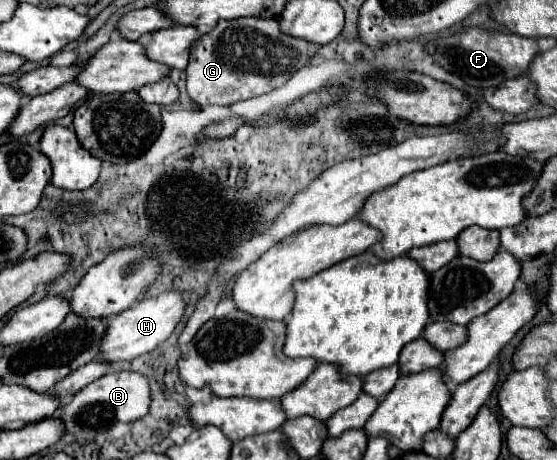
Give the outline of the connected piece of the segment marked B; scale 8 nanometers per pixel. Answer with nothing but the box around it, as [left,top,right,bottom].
[61,370,151,444]

